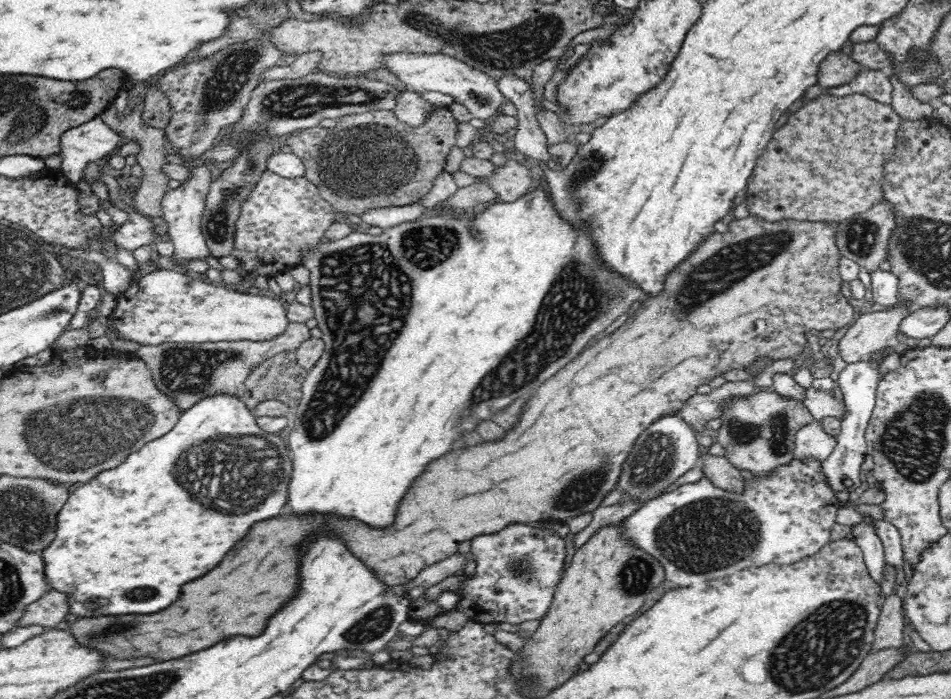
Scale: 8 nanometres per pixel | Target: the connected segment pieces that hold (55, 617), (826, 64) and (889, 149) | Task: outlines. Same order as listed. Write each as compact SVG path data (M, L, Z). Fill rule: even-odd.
M48 590L36 602L30 603L19 618L19 626L38 624L53 629L69 612L67 596L58 590Z
M841 51L832 52L827 59L820 63L817 74L817 82L825 89L828 87L839 87L854 80L858 73L863 70L848 54Z
M823 92L805 102L783 126L773 132L756 161L743 197L750 214L770 222L796 219L839 223L870 210L883 198L883 166L896 156L896 134L901 121L891 104L876 102L865 94L837 97Z

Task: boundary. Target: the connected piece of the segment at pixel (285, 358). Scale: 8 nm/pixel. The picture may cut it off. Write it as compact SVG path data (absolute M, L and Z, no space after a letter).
M284 351L257 364L245 380L242 396L250 413L264 400L276 399L295 408L302 398L302 386L308 369L297 361L296 351Z

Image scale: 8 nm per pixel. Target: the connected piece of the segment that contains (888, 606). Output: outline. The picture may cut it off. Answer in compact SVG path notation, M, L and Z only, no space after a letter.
M893 591L882 604L880 616L878 616L878 622L876 622L872 651L900 647L902 636L904 636L902 599L896 595L896 591Z

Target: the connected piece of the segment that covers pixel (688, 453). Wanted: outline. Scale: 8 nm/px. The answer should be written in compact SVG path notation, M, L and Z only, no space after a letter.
M679 413L661 416L636 439L628 460L624 462L617 489L627 492L630 498L638 499L640 503L660 496L664 488L698 465L700 451L696 435Z

